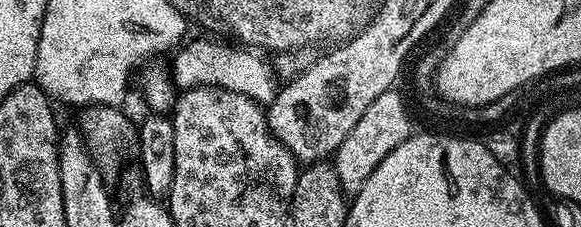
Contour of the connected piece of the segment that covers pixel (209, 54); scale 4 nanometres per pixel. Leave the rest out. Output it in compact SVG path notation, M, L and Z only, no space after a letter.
M209 39L188 40L172 56L171 74L178 90L197 87L224 87L229 92L241 92L257 103L267 105L274 100L279 90L275 75L264 56L235 45L229 47Z

